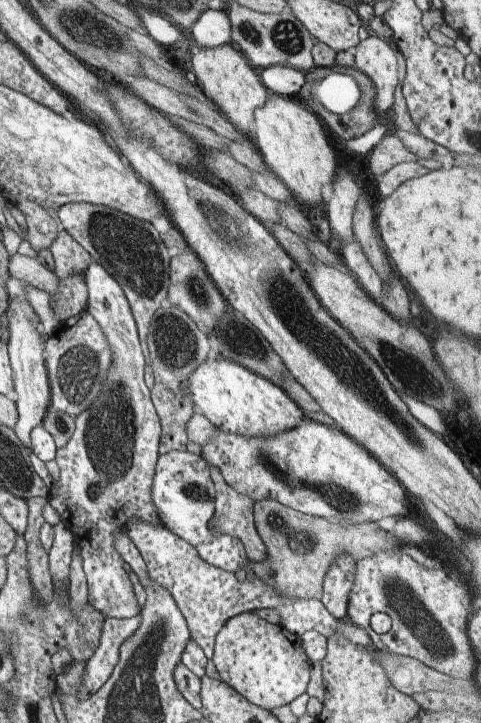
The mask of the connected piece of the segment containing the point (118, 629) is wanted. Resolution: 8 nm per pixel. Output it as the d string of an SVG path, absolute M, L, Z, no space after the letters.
M141 614L122 620L105 617L98 648L86 661L82 684L78 690L80 692L79 700L85 700L106 684L114 667L118 664L120 646L134 634L135 630L138 630L141 622Z

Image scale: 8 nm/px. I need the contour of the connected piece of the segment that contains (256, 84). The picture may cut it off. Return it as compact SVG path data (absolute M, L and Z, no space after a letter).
M232 43L212 48L200 47L192 54L192 70L202 92L220 108L220 112L236 130L254 137L254 110L264 106L269 90L262 84L257 69L250 66L243 52Z

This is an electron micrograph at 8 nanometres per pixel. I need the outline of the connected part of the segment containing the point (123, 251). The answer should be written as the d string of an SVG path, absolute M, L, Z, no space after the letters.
M66 202L57 209L62 227L90 256L93 262L114 276L114 280L122 286L124 296L128 298L134 320L137 324L140 342L148 340L148 330L154 312L166 304L170 286L168 248L161 240L153 223L132 218L119 210L82 202Z

